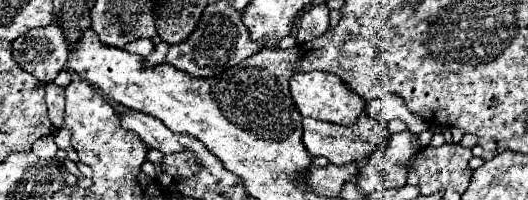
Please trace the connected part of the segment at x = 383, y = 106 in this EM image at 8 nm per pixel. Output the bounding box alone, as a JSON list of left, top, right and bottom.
[367,95,429,133]

